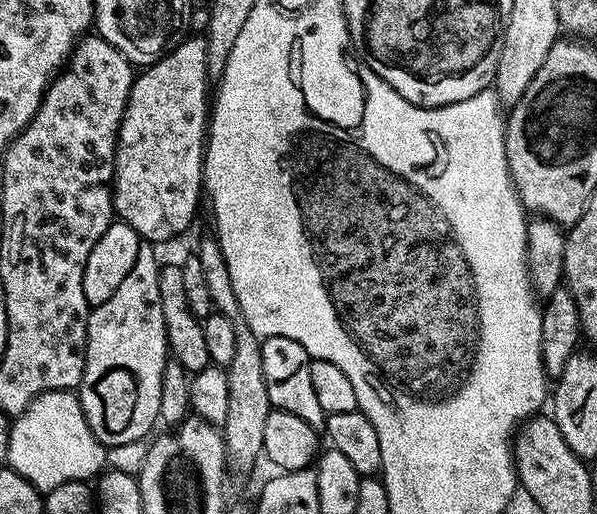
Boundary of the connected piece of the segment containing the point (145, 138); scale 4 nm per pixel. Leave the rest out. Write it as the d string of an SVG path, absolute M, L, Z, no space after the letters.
M203 36L186 38L136 77L115 145L115 180L111 192L115 214L118 221L129 224L137 231L140 239L151 244L167 242L185 233L199 210L199 198L201 202L205 194L203 156L209 129L207 40Z

